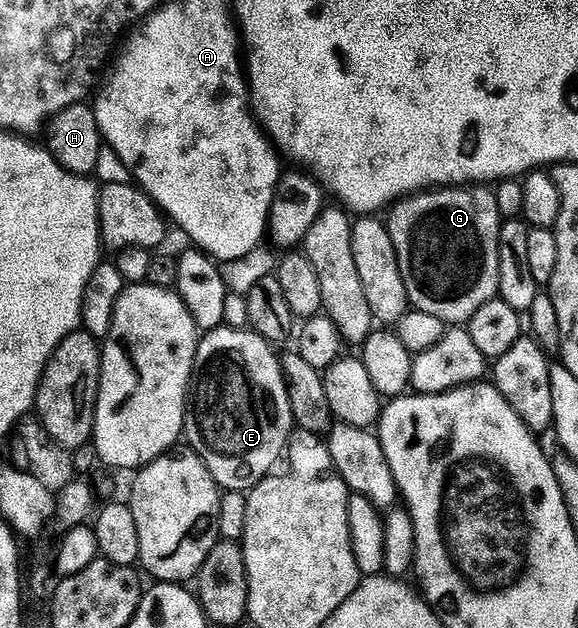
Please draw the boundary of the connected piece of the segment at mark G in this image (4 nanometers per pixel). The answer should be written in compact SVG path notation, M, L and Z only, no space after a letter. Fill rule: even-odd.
M484 184L437 188L409 198L401 198L386 214L390 240L394 240L394 252L398 252L398 268L402 268L402 280L406 284L408 301L415 309L430 312L446 324L467 324L482 308L499 295L498 240L502 215L500 202Z

